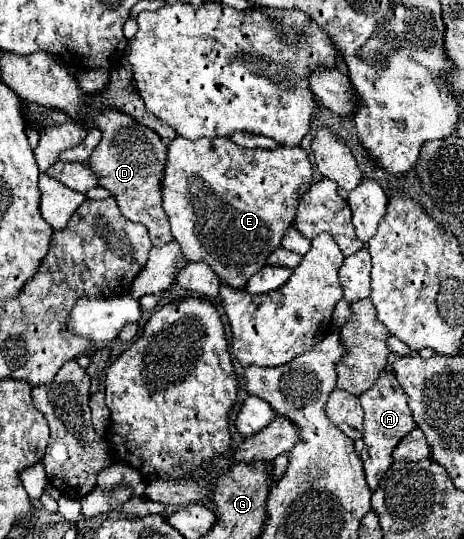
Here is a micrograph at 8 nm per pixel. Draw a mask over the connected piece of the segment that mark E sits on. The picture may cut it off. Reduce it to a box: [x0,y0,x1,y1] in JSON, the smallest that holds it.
[163,137,313,289]

